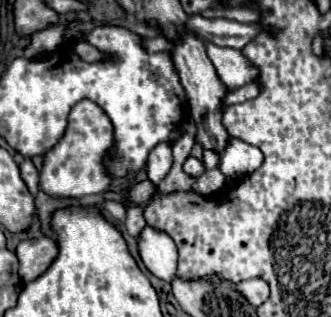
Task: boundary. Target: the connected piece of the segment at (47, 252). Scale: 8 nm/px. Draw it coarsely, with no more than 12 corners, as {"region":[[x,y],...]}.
{"region":[[50,237],[20,241],[22,281],[40,277],[56,259]]}

